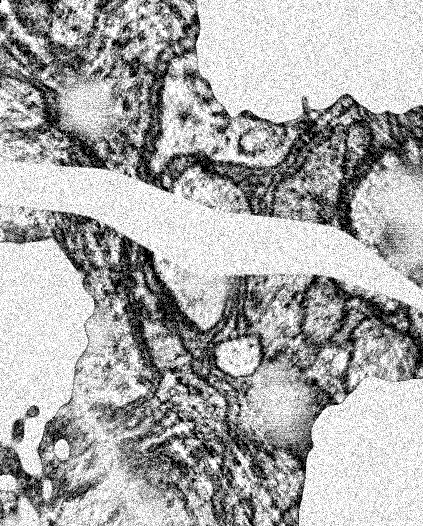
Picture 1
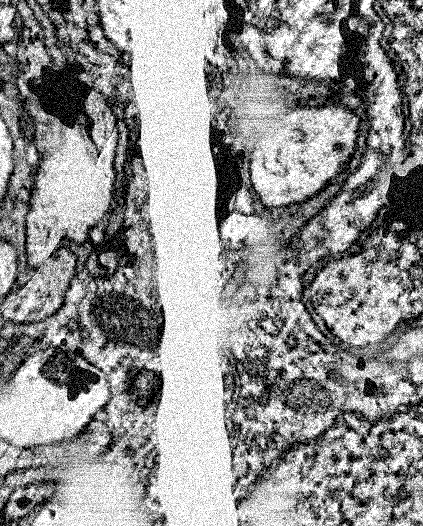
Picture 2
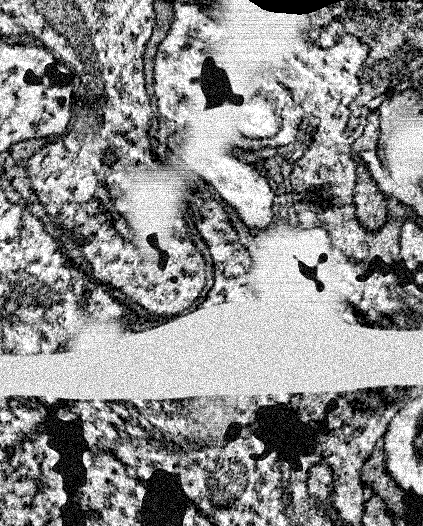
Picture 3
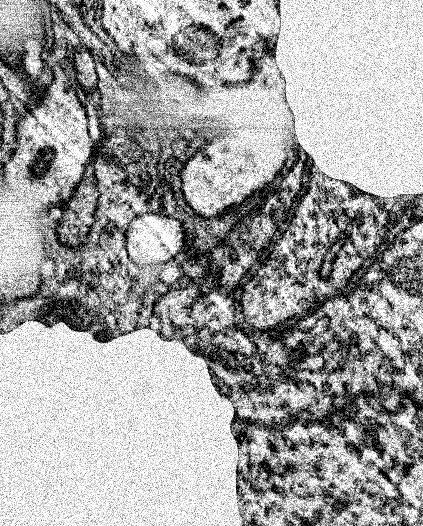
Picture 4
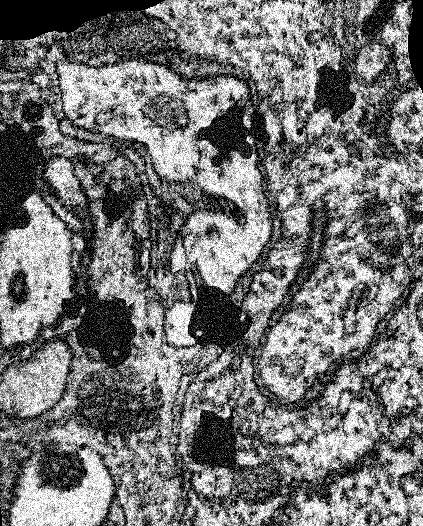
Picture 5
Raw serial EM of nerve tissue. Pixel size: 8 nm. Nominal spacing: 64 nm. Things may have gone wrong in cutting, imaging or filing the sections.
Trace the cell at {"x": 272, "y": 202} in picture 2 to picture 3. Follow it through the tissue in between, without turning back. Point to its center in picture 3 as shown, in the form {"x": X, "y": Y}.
{"x": 237, "y": 183}

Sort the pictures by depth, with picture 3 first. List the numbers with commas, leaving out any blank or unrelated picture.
3, 1, 4, 5, 2

